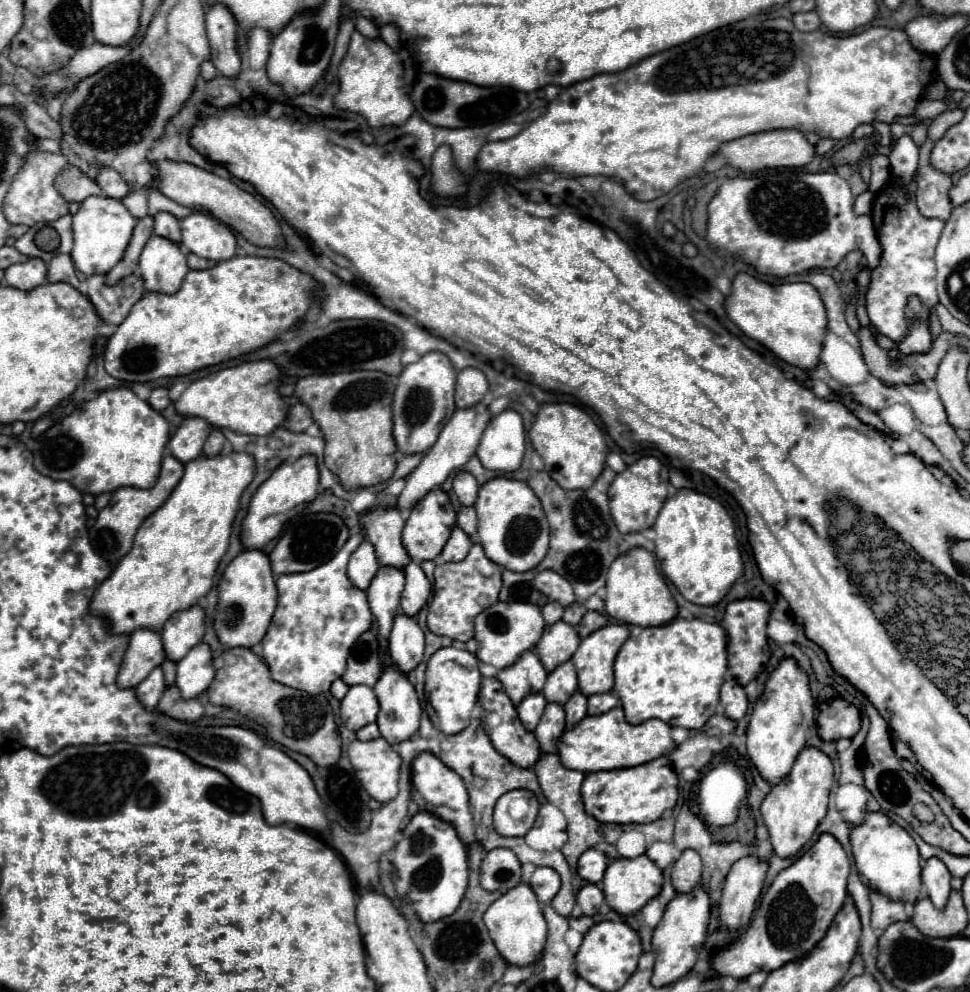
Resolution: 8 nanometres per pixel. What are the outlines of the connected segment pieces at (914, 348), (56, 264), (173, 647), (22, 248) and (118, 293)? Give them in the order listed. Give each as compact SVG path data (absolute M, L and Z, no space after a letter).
M919 325L919 327L911 329L903 341L899 341L899 351L905 355L907 353L925 353L931 349L931 343L933 343L933 339L931 339L929 327Z
M55 255L55 259L51 259L49 271L47 271L47 281L51 281L51 283L65 281L65 283L71 283L73 287L79 287L71 255Z
M193 605L189 609L177 611L161 629L163 647L167 659L179 661L191 647L195 647L205 635L205 609Z
M31 227L23 237L19 237L19 239L15 241L15 249L17 249L19 253L27 255L27 257L41 257L43 261L47 261L47 259L45 259L47 253L43 253L43 251L37 249L37 245L33 243L33 235L35 235L35 231L33 231L33 227Z
M139 273L123 277L115 285L109 285L105 281L105 275L91 275L87 277L87 285L89 285L87 295L93 301L99 317L105 323L115 323L115 325L123 323L131 307L145 293L145 281Z

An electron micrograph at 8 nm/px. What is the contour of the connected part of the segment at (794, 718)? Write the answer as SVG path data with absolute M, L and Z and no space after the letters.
M785 657L765 681L763 695L753 707L747 727L747 755L759 769L761 777L769 783L781 779L791 771L799 751L805 747L805 733L813 725L815 701L809 687L809 677L803 673L795 659Z

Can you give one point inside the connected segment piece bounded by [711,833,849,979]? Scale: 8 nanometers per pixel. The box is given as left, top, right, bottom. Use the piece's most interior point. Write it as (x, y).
(796, 912)

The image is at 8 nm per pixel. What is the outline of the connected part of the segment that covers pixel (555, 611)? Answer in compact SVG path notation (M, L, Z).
M549 601L547 605L543 605L541 613L543 613L545 623L557 623L563 617L563 605L555 603L555 601Z

